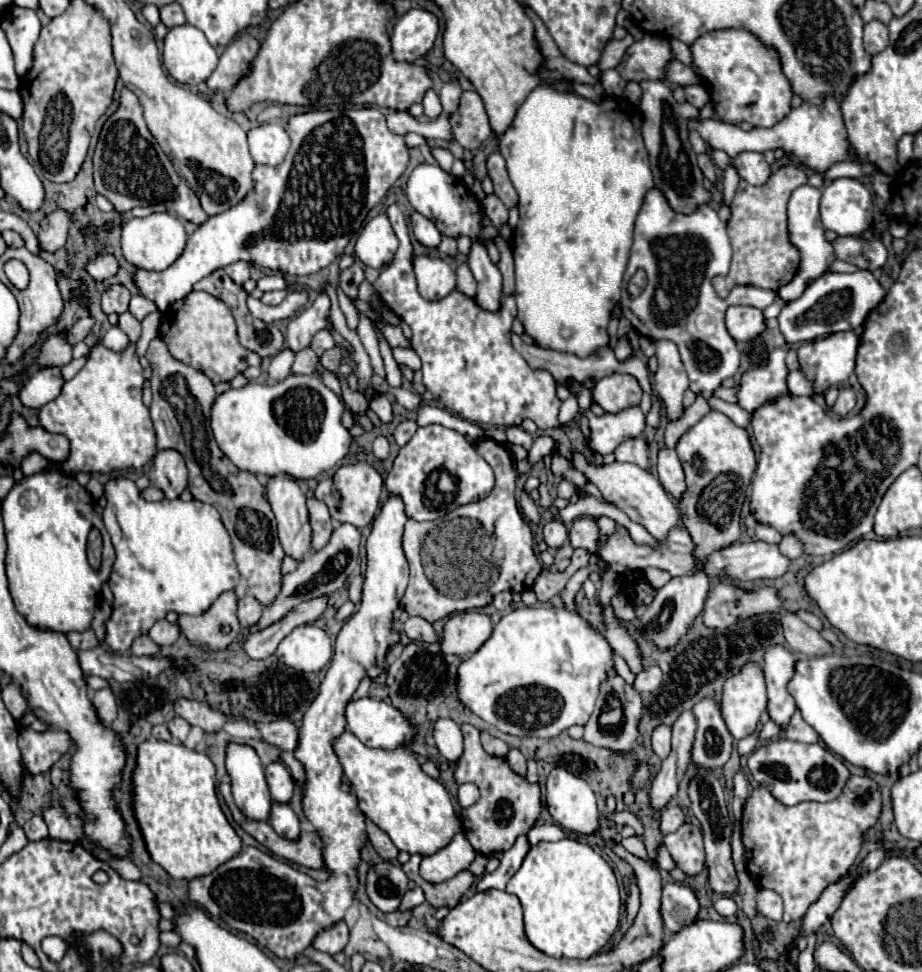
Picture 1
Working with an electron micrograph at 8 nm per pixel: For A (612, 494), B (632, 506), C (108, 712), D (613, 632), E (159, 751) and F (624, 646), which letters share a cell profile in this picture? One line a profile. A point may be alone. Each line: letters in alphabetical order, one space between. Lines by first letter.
A B
C
D F
E

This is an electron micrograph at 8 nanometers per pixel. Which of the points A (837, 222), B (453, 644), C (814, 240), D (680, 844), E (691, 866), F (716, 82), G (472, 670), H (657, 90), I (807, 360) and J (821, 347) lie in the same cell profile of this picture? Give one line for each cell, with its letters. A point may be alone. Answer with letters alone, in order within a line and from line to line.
A
B
C
D E
F
G
H
I J

